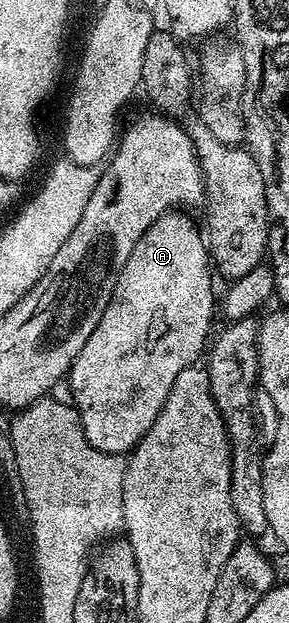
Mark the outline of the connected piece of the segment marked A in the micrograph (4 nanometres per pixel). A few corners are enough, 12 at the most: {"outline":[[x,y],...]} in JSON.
{"outline":[[181,210],[139,238],[67,385],[132,453],[206,351],[214,273]]}

